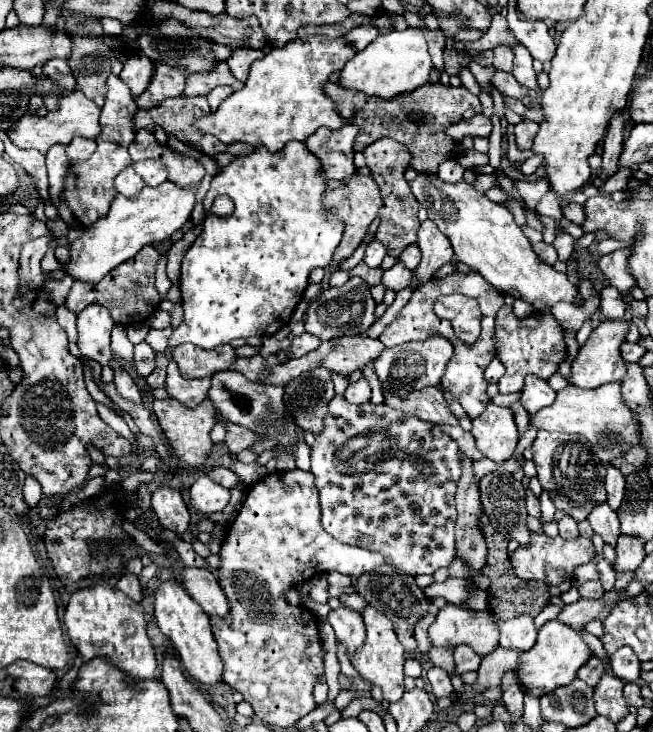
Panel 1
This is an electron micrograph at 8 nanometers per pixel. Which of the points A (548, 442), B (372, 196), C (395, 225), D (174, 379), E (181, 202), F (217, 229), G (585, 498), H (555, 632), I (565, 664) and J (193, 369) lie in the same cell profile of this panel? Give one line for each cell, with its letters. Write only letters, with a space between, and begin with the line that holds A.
A G
B
C
D
E
F
H I
J

